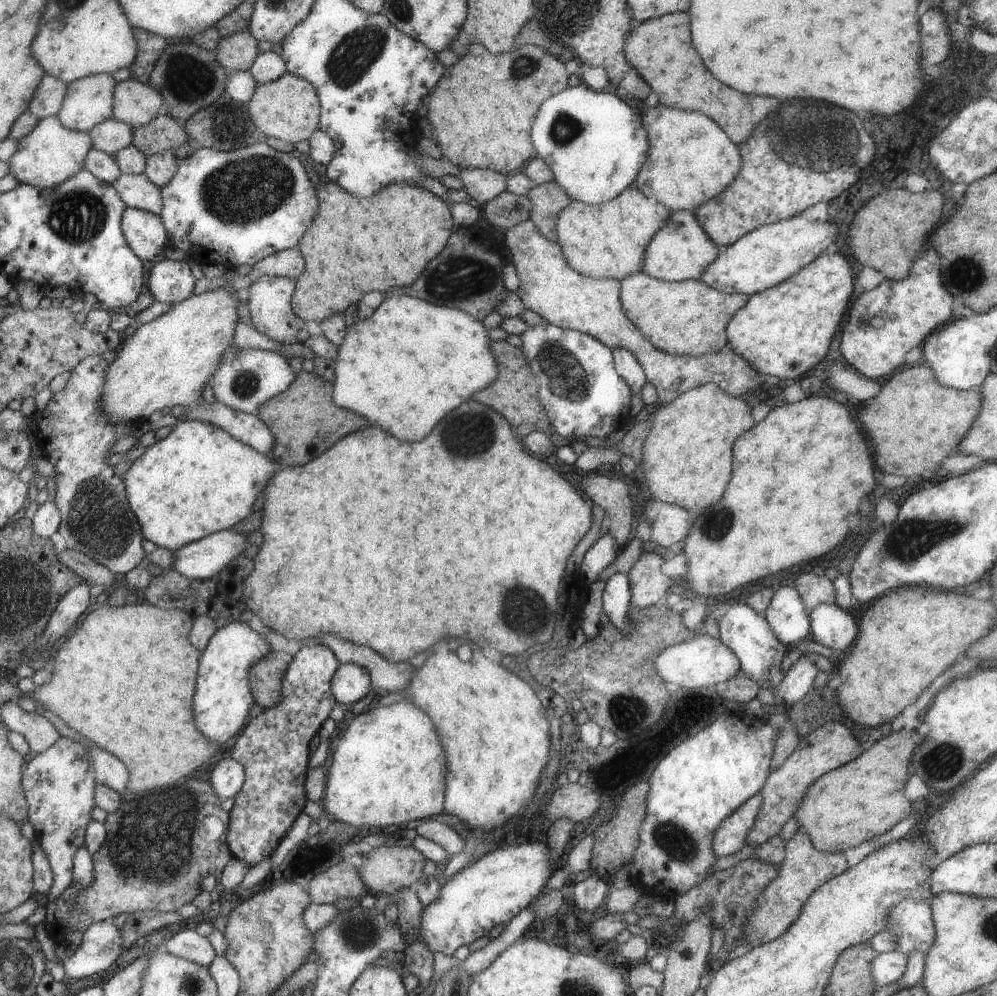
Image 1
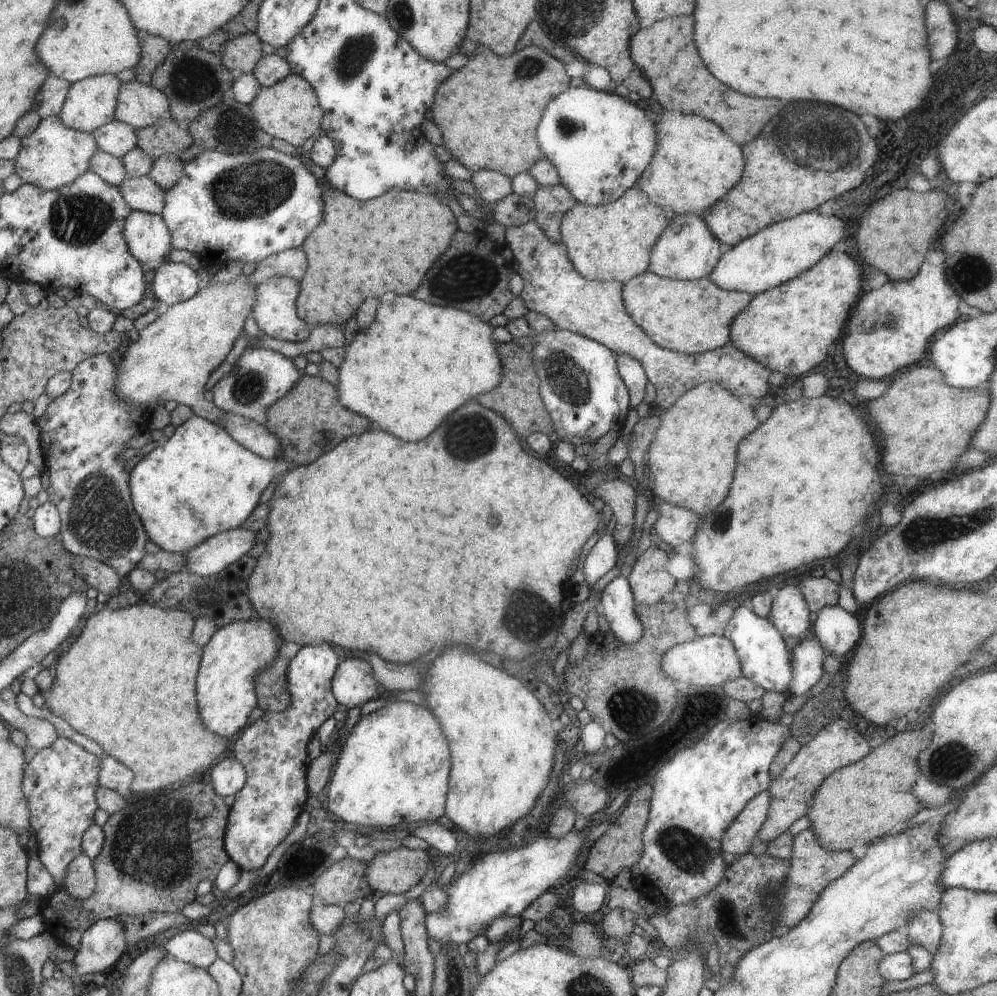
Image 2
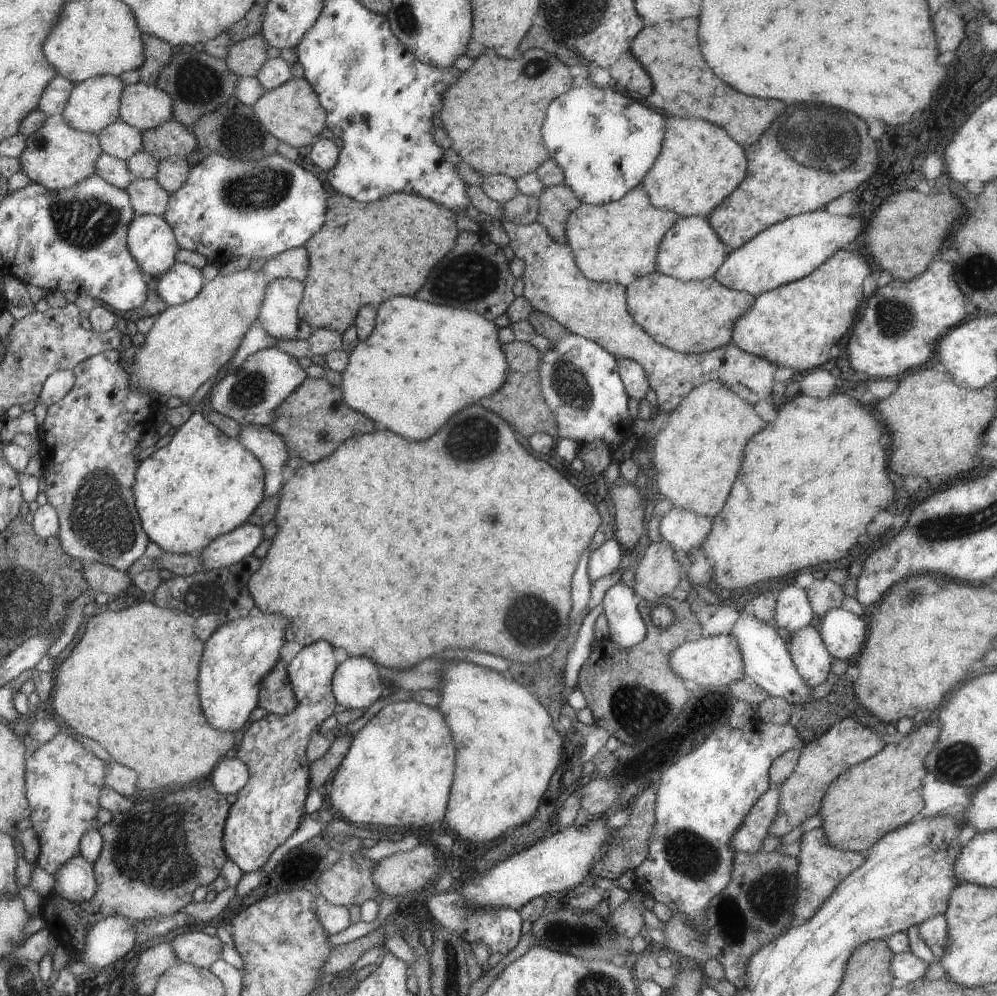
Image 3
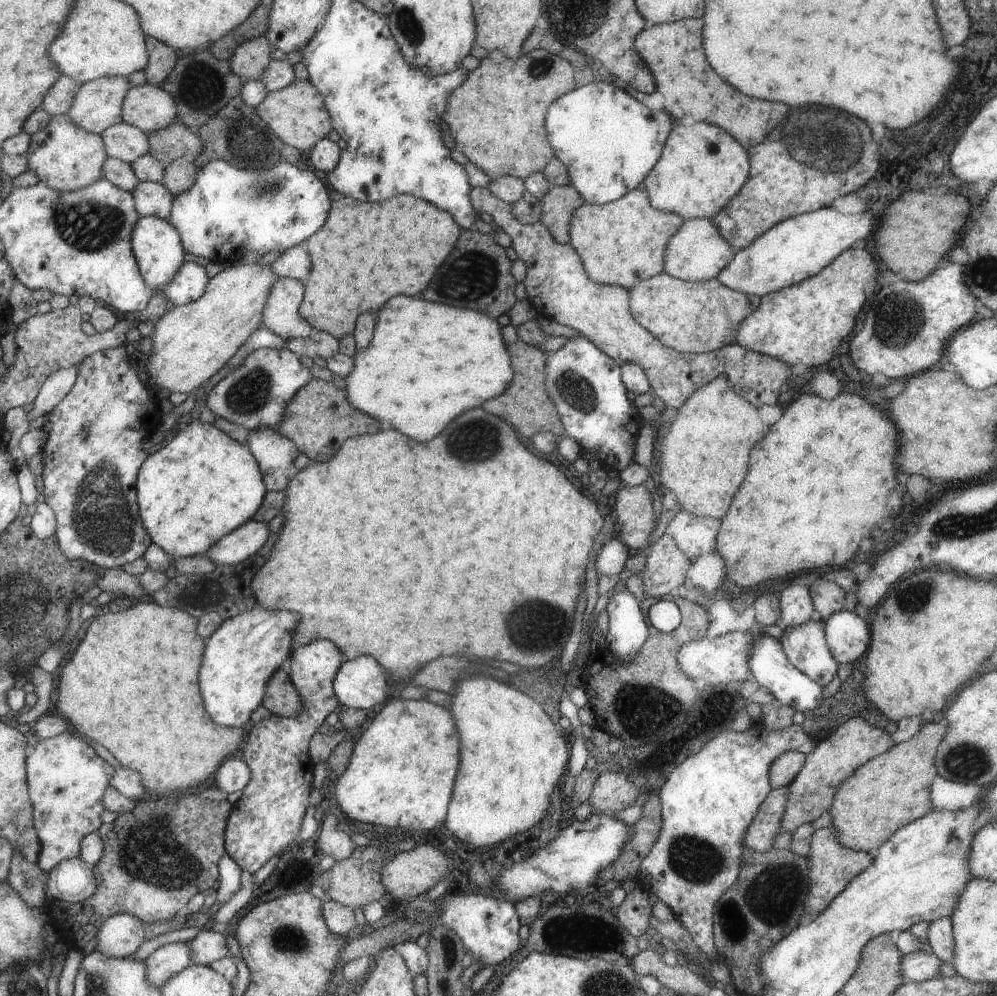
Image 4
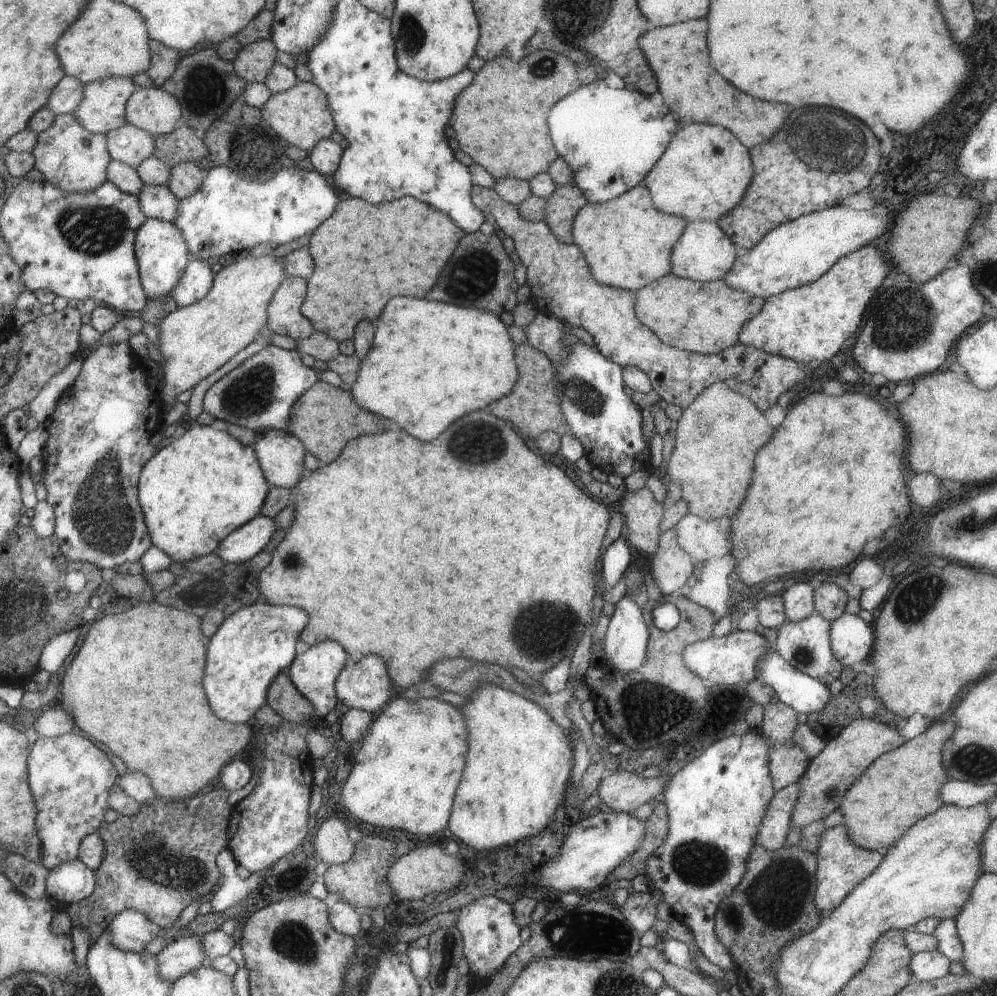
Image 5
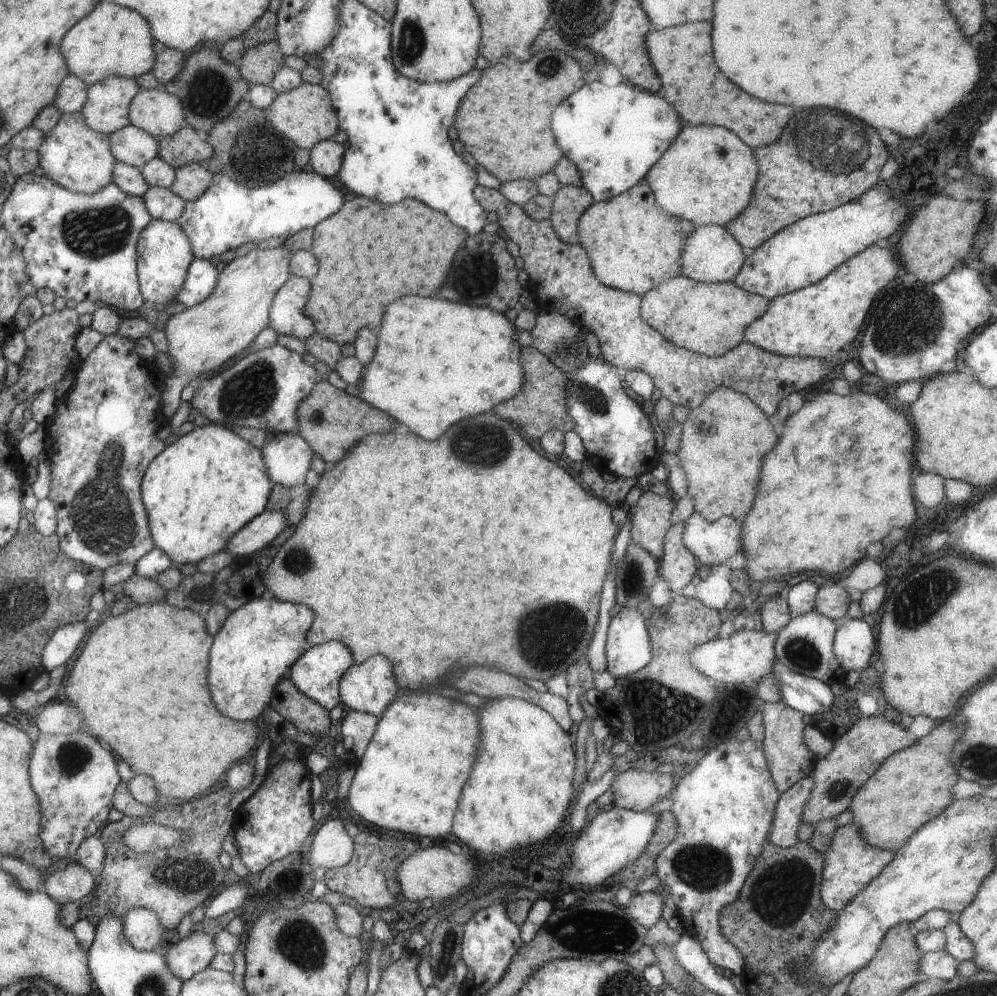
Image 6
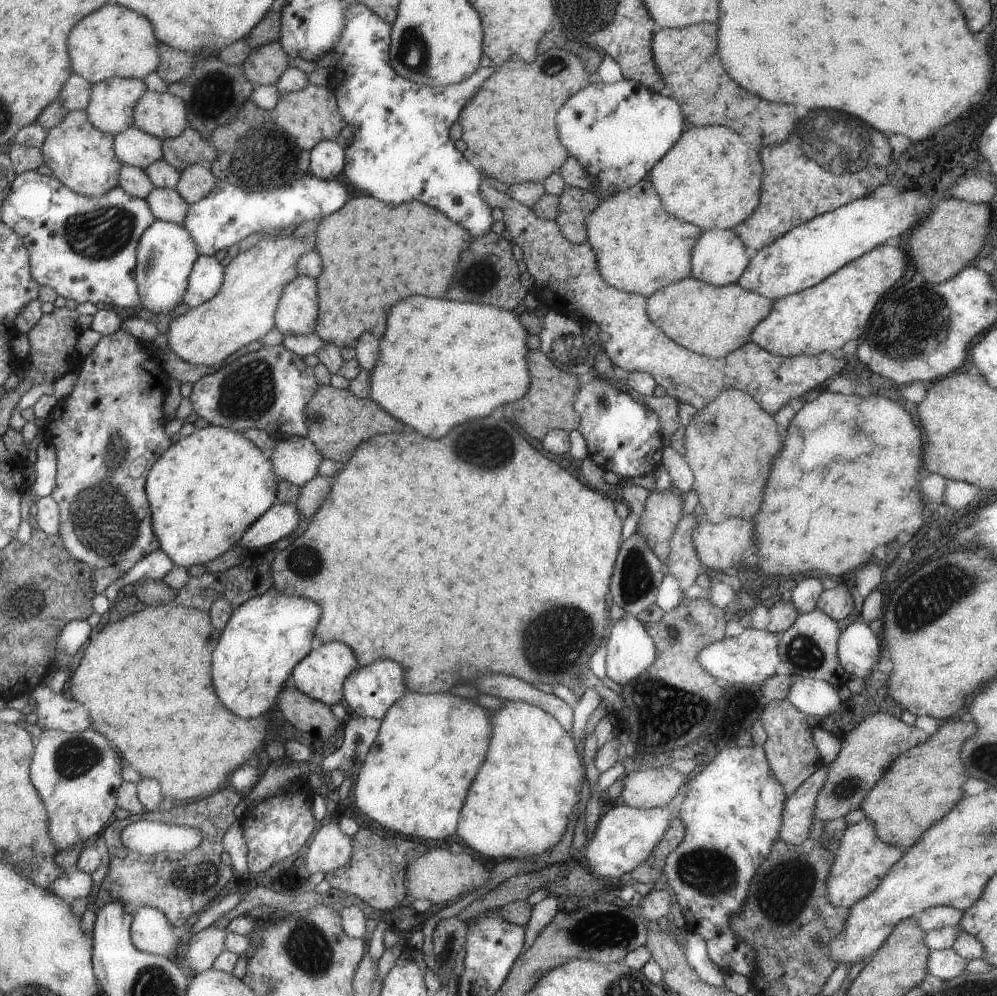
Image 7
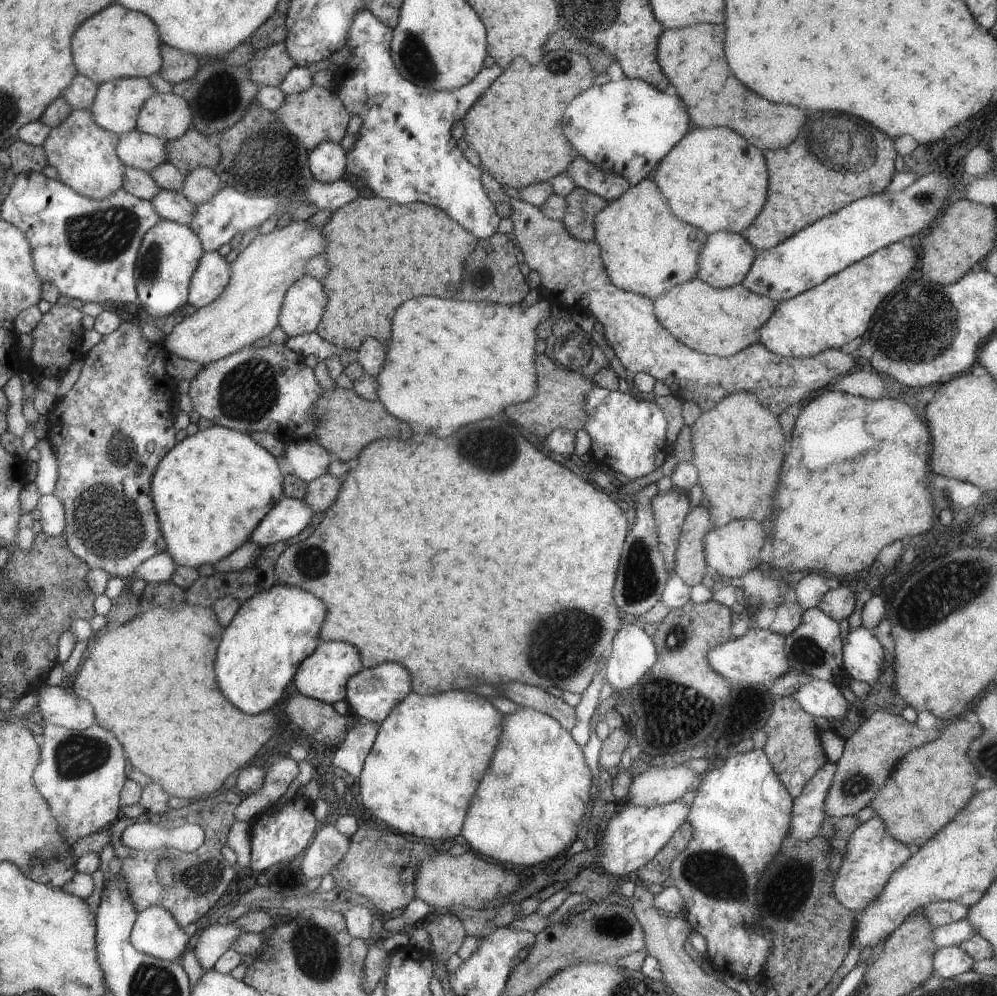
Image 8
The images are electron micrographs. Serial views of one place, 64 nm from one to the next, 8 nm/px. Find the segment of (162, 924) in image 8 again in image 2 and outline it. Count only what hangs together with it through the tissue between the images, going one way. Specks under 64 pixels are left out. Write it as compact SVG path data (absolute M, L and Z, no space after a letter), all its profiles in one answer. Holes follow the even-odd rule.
M115 917L102 919L83 936L82 948L76 954L79 974L106 972L114 964L119 964L125 956L126 941L124 928Z

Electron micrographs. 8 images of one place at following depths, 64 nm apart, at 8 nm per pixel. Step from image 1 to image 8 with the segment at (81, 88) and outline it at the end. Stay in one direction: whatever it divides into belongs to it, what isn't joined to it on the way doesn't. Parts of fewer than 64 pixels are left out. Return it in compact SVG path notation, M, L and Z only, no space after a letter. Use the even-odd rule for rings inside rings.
M126 77L107 81L101 85L98 92L96 105L91 110L96 117L98 124L106 130L124 135L126 132L137 128L137 119L144 107L146 100L157 93L148 78Z

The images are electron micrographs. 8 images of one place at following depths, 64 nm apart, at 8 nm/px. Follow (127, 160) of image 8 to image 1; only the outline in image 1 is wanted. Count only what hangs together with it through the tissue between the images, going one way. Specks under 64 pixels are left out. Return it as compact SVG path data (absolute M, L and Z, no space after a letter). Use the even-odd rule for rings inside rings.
M115 116L91 130L95 148L118 156L119 152L133 144L135 128Z

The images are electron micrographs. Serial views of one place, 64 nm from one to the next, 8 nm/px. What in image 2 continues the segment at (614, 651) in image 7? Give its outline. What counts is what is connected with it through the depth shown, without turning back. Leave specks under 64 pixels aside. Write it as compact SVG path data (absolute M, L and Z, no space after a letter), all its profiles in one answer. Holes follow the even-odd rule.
M619 575L601 592L600 613L609 622L610 631L623 643L637 643L643 635L643 624L636 615L635 598L629 579Z

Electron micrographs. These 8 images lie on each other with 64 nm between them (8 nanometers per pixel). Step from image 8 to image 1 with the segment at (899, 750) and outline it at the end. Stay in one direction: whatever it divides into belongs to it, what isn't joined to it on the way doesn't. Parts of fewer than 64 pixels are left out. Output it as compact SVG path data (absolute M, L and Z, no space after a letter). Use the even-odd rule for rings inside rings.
M838 721L827 722L804 740L799 740L793 753L778 768L771 771L765 786L758 792L763 796L761 810L753 830L749 832L746 844L755 847L772 839L773 836L780 835L784 824L796 816L809 788L822 775L857 759L863 752L859 740L854 737L850 728Z

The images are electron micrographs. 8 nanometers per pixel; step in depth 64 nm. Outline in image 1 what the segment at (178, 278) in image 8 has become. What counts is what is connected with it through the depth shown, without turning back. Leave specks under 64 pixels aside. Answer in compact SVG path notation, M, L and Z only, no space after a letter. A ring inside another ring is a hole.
M126 207L122 228L129 247L147 267L154 264L153 260L160 250L169 247L169 231L160 215Z

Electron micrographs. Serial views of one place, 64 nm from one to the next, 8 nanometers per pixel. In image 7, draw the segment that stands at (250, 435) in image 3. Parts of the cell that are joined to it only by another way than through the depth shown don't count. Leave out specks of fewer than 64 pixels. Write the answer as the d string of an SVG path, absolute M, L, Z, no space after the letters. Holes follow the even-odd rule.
M307 436L280 437L268 454L279 478L300 486L318 474L323 459L318 447Z

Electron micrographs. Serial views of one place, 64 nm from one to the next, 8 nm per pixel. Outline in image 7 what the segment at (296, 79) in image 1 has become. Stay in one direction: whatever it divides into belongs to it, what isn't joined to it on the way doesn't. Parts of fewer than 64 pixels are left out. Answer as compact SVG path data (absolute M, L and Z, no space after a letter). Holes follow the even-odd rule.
M308 84L302 90L281 93L281 99L270 112L277 125L285 129L300 148L310 151L323 140L338 139L340 130L344 128L345 118L336 106L336 97L327 86Z

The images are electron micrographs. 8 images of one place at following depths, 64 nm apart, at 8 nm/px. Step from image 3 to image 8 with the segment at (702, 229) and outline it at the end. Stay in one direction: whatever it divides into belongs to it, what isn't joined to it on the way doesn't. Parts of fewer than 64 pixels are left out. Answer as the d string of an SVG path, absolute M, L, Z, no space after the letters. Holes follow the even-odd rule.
M719 231L709 234L700 258L702 268L695 278L715 288L729 288L741 285L757 256L753 245L740 233Z

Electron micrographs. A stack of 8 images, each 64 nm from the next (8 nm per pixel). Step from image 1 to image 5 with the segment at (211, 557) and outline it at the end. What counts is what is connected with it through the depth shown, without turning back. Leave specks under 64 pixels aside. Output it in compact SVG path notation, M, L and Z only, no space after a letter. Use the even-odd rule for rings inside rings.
M256 515L228 535L214 553L226 563L243 563L262 551L276 530L274 518Z

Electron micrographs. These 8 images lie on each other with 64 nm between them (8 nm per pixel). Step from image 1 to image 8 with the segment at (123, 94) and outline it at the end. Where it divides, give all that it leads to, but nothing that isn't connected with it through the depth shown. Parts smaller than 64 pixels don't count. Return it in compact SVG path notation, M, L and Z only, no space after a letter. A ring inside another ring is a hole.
M155 93L146 100L137 119L137 130L161 137L167 143L181 138L193 125L193 110L184 97Z

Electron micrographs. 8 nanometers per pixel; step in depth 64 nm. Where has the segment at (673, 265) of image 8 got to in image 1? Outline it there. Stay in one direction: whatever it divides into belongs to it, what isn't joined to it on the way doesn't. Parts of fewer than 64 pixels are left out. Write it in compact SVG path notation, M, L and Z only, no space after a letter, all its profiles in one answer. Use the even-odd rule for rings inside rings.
M630 186L611 201L594 206L572 200L557 218L557 241L564 249L570 268L576 272L584 276L620 281L640 272L650 240L671 214L671 208L654 197L647 197L636 186Z

